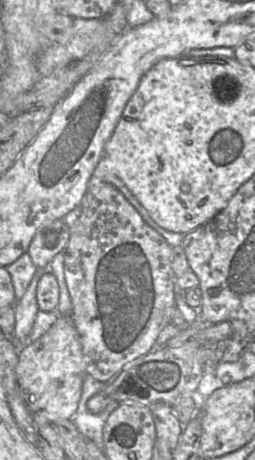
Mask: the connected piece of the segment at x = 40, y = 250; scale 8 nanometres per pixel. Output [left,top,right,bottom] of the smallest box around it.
[27,219,70,269]

